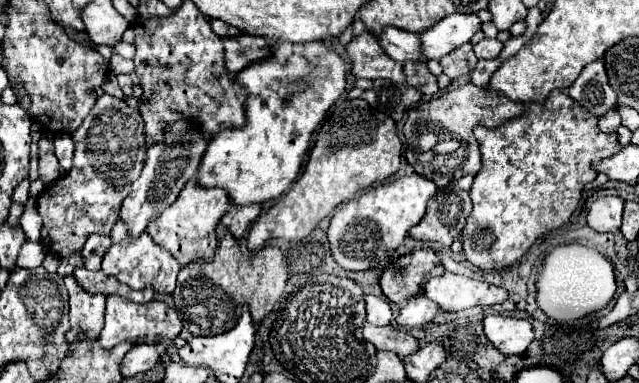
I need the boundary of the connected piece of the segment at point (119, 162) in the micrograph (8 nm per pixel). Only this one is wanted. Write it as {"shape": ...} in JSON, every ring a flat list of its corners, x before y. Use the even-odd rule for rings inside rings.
{"shape":[[103,94,97,100,91,114,71,134,71,138,75,142,75,158,69,176,47,186,37,198,37,210,43,218,41,244,57,258,81,252,91,234,111,234,121,202,143,170,141,146,143,164,147,150,141,114,111,94]]}

